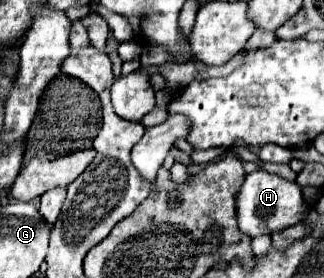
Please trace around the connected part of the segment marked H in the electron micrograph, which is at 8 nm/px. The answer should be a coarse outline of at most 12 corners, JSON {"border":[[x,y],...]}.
{"border":[[264,169],[236,193],[240,231],[256,237],[306,217],[298,183]]}

